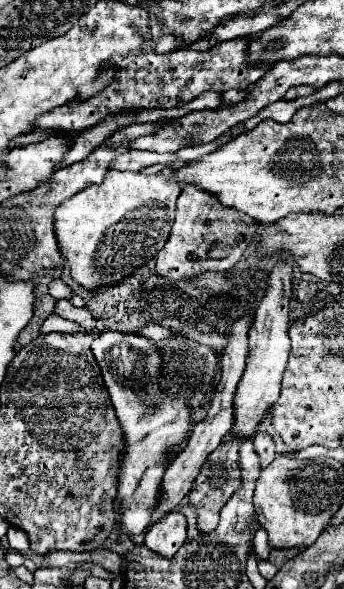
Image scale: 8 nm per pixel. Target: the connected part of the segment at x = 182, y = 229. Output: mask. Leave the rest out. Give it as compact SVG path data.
M186 185L178 197L176 219L172 223L170 237L156 257L156 273L174 283L190 281L202 273L228 271L240 261L256 231L258 223L252 217L244 217L244 213L238 213L236 209L222 207L210 193L194 185Z

